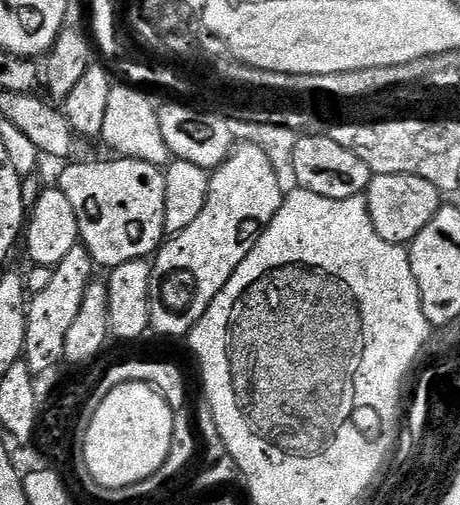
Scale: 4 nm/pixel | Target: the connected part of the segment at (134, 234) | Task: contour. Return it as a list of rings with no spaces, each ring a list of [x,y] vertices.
[[[112,158],[113,160],[89,160],[86,164],[73,164],[77,162],[69,162],[64,165],[65,168],[61,172],[61,180],[59,186],[63,190],[63,194],[67,194],[67,198],[71,202],[71,207],[75,209],[75,218],[79,222],[79,234],[81,235],[80,243],[84,244],[86,250],[91,254],[94,265],[98,269],[111,270],[115,266],[123,266],[123,262],[131,262],[132,260],[143,260],[152,257],[157,249],[161,247],[166,239],[165,227],[163,226],[163,186],[165,185],[164,171],[158,165],[151,162],[143,162],[142,160],[130,160],[128,158]]]

